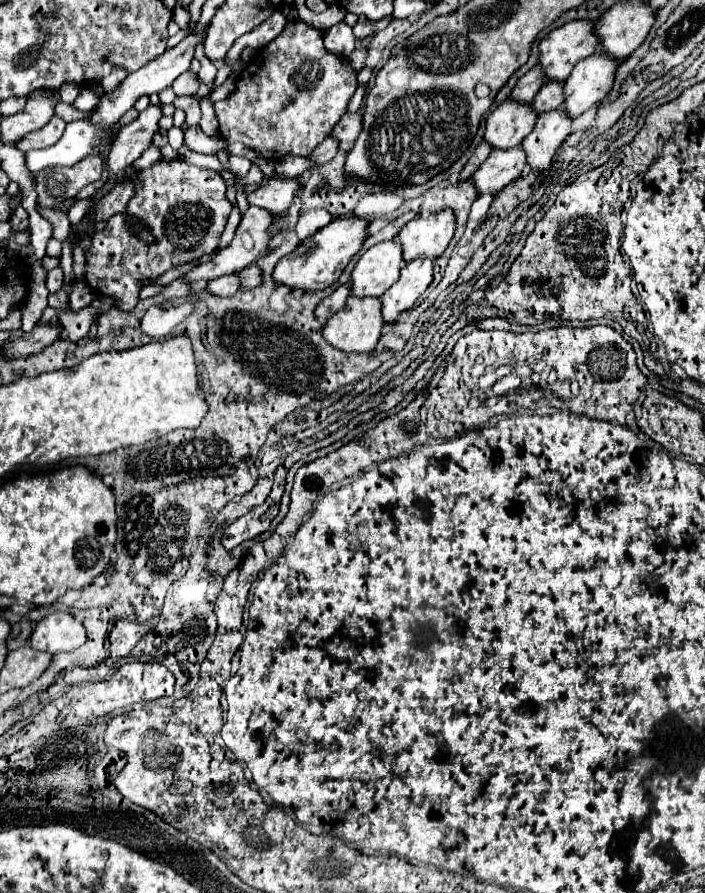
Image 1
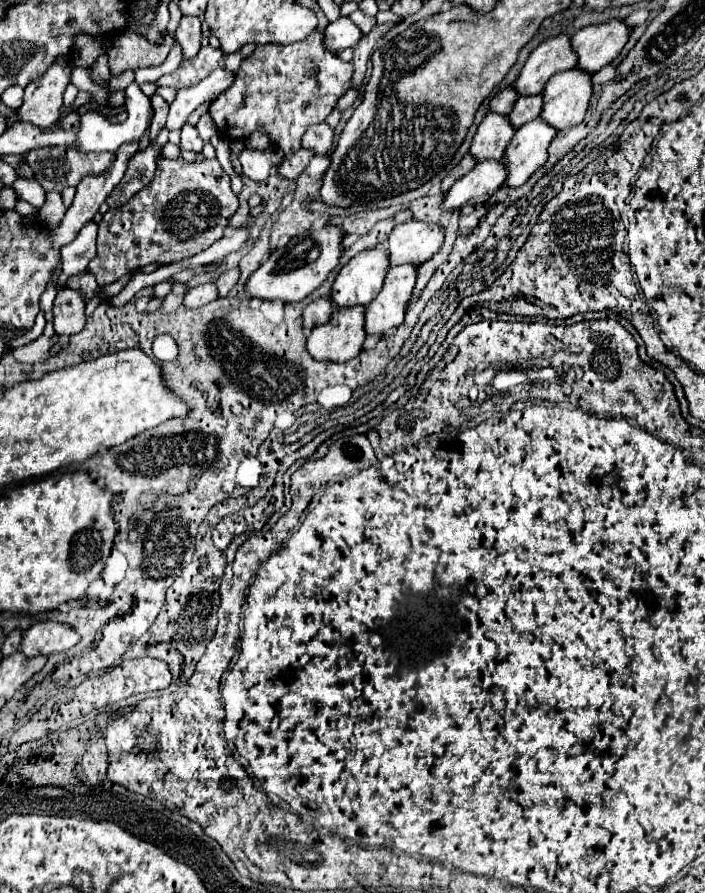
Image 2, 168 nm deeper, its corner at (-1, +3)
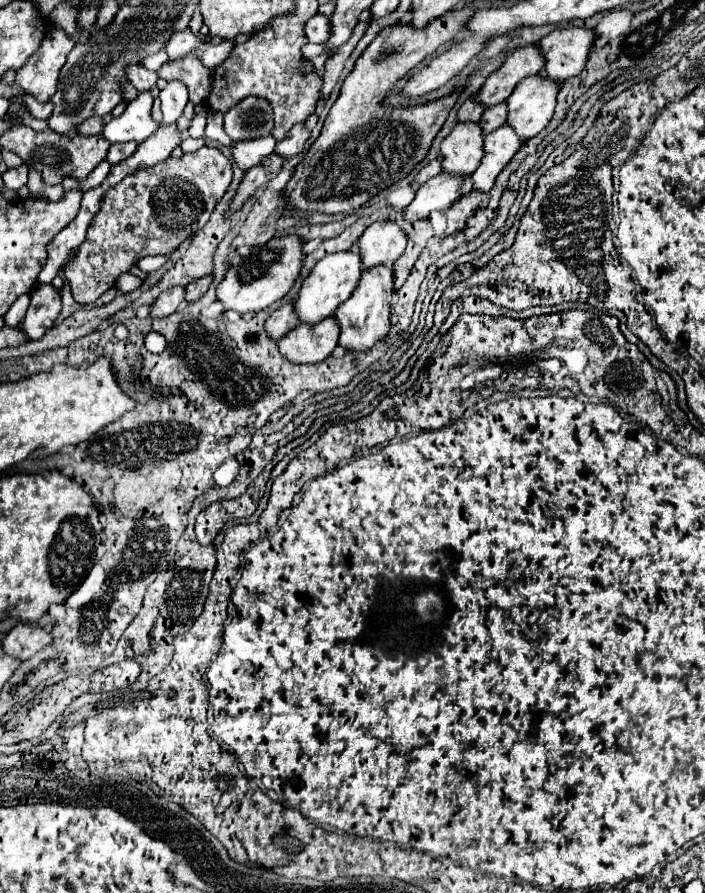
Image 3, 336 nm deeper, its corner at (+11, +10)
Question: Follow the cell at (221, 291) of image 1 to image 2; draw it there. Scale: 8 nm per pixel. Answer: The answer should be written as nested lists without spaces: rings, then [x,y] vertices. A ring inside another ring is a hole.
[[[204,283],[200,287],[194,287],[190,289],[186,295],[184,295],[184,307],[202,307],[210,301],[216,301],[216,285],[214,283]]]

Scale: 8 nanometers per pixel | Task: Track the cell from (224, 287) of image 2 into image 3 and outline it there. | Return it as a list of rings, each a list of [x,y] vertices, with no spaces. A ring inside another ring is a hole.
[[[206,274],[206,276],[198,278],[198,280],[194,280],[192,284],[188,284],[186,286],[186,302],[198,300],[202,294],[206,294],[210,284],[212,284],[212,274]]]

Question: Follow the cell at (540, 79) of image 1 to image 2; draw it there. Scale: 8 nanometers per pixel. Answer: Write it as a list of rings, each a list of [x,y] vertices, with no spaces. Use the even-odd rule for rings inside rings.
[[[506,87],[506,89],[502,89],[496,97],[490,99],[488,111],[498,113],[498,115],[508,115],[508,113],[512,111],[516,99],[518,99],[518,93],[514,91],[514,87]]]

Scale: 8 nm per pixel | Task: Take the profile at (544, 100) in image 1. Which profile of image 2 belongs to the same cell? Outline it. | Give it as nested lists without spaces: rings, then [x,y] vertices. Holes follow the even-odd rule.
[[[542,95],[518,97],[518,101],[516,101],[512,113],[508,115],[508,119],[514,123],[514,129],[518,129],[524,123],[536,119],[540,115],[540,107],[542,107]]]

